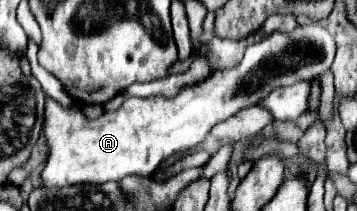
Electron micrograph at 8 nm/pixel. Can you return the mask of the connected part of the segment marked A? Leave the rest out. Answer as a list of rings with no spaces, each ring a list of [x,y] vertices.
[[[300,24],[292,32],[276,30],[262,42],[248,46],[238,66],[216,70],[206,80],[184,86],[174,98],[128,98],[120,110],[104,112],[96,120],[88,120],[80,108],[64,108],[46,98],[44,132],[50,152],[42,172],[44,184],[62,188],[122,180],[128,174],[152,176],[164,160],[202,144],[212,126],[238,110],[258,106],[276,88],[310,82],[324,74],[330,70],[334,56],[336,42],[324,28]]]

